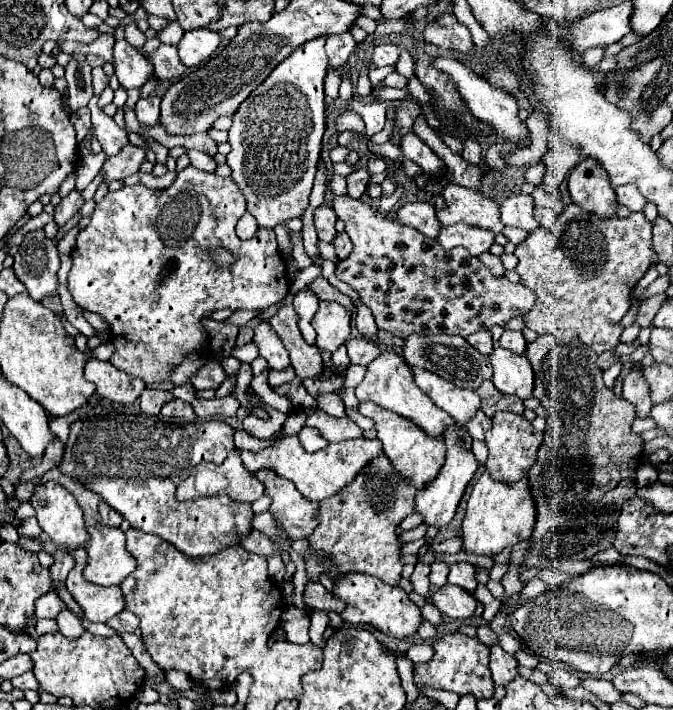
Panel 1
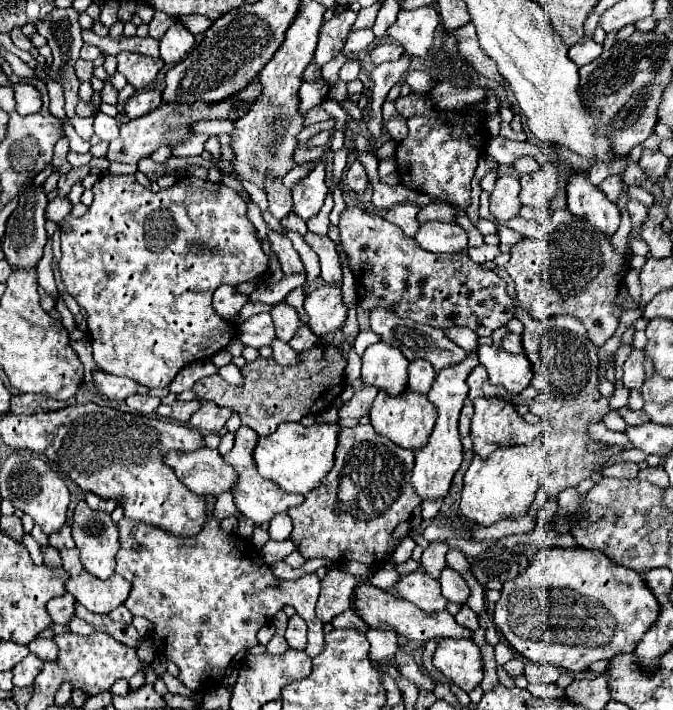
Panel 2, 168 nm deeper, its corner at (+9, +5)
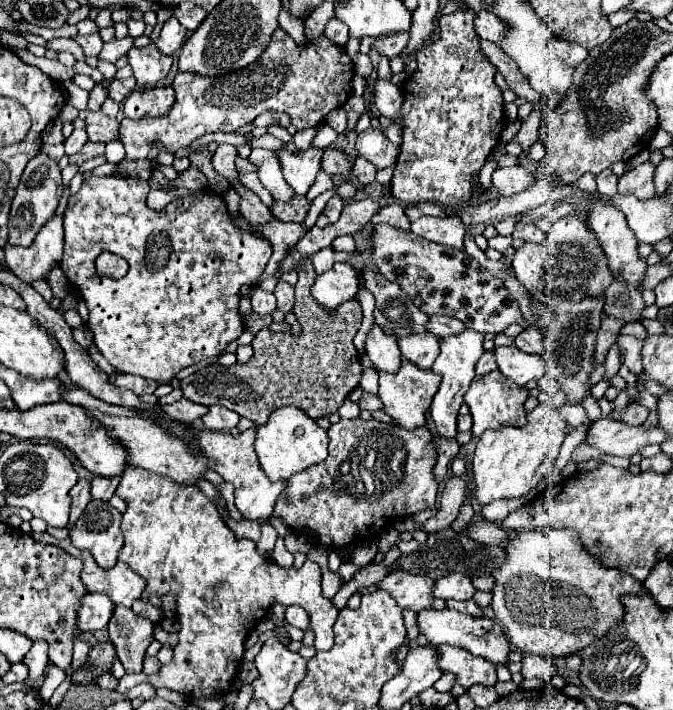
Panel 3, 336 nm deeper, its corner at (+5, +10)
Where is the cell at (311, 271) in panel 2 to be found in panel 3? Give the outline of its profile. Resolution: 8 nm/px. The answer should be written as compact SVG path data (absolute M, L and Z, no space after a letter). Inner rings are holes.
M301 259L301 263L297 265L297 273L299 273L299 281L295 285L295 307L293 313L301 325L301 335L293 337L289 333L271 333L267 327L263 327L255 339L253 339L253 357L247 363L235 363L231 367L223 367L219 363L209 365L205 369L199 369L197 373L189 375L187 379L181 381L181 389L183 389L183 397L193 401L193 403L201 403L201 405L223 405L235 413L239 413L241 417L251 419L257 427L263 425L269 415L285 405L295 405L301 407L309 417L317 419L317 417L329 417L331 413L335 413L339 409L339 405L347 399L347 395L359 385L361 381L361 373L363 373L363 365L359 361L359 353L353 347L353 337L361 325L363 313L361 313L361 305L359 301L347 301L343 303L335 313L327 313L309 293L317 273L313 271L309 259Z

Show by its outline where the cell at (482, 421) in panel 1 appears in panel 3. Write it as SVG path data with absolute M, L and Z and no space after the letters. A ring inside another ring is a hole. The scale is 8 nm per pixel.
M467 403L459 409L459 417L457 417L457 429L459 431L471 431L471 425L473 425L473 421L471 421L471 411L469 411L469 407L467 407Z

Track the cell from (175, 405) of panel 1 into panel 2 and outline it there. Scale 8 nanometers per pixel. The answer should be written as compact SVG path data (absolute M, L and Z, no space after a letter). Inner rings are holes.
M191 400L191 402L175 402L171 406L159 406L157 414L163 418L173 418L177 422L187 422L197 410L201 408L199 402Z

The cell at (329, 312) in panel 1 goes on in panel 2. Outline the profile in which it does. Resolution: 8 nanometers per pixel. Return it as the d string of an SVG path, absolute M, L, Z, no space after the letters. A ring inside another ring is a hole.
M319 284L305 296L305 312L309 314L311 330L325 334L337 330L347 320L347 306L343 302L341 284Z

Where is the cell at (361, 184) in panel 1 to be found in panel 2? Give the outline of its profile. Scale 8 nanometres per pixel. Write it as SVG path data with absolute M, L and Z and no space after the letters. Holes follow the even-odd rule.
M355 160L349 168L349 172L345 174L345 184L349 184L351 190L355 192L361 192L369 186L369 178L367 178L367 172L363 168L363 164L359 160Z

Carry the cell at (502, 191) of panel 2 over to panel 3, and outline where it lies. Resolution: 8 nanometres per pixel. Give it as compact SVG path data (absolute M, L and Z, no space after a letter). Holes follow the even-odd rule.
M521 165L515 167L505 167L505 169L495 169L493 173L493 187L497 189L499 195L515 195L527 189L531 185L533 175L527 173Z

